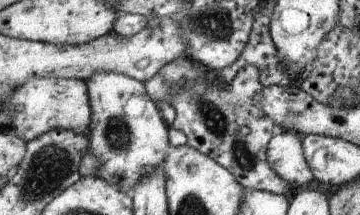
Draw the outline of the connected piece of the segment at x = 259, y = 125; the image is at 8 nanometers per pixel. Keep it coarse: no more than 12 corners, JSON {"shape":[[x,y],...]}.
{"shape":[[189,57],[163,67],[188,145],[243,188],[285,195],[255,65],[228,85]]}

